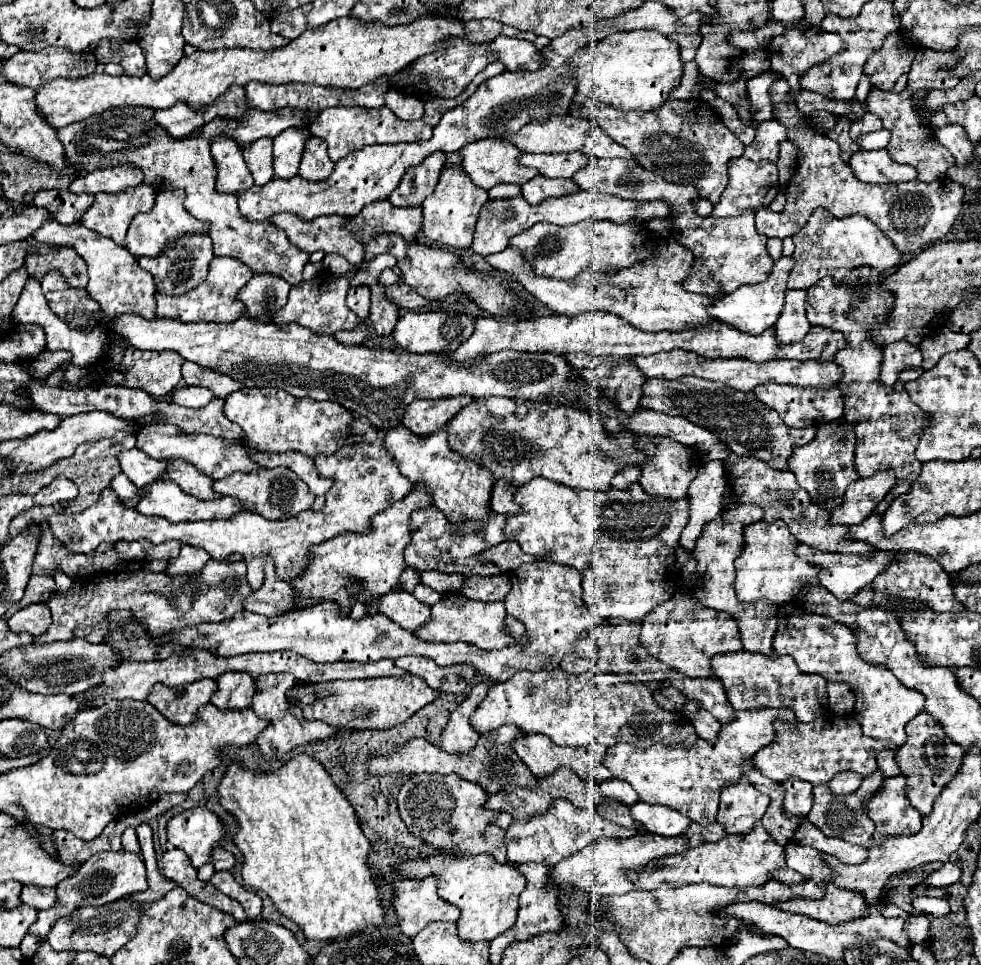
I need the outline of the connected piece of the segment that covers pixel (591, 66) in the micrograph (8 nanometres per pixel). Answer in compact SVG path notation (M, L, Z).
M632 30L632 32L614 32L594 46L580 48L574 56L568 60L568 68L572 70L574 80L578 82L578 92L586 98L604 102L612 108L620 110L654 110L662 102L670 98L670 90L678 84L682 76L682 62L678 58L678 44L664 38L658 32L650 30Z

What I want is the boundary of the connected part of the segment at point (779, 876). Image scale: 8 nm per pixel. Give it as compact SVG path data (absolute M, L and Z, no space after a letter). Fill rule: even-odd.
M782 868L776 872L772 872L768 880L775 880L784 884L794 885L800 884L800 882L804 882L806 877L802 876L800 873L794 870L790 870L790 868Z

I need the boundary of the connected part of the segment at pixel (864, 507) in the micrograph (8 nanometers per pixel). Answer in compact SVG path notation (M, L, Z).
M886 470L852 482L844 492L842 506L832 510L830 524L862 524L872 514L874 506L890 492L894 482L894 474Z

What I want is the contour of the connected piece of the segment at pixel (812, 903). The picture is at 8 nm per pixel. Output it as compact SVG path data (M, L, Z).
M830 886L826 890L824 900L808 900L808 898L792 898L784 904L777 906L779 909L796 914L806 914L812 918L820 918L828 924L844 924L862 918L868 912L866 902L856 892L846 892L844 888Z

